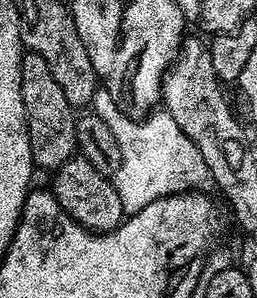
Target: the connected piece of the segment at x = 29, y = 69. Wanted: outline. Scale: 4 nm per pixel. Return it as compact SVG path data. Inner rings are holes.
M25 50L21 54L20 92L26 113L33 164L40 169L61 167L65 161L77 154L77 112L70 105L70 101L66 101L66 93L62 93L58 81L54 81L54 73L50 73L50 65L46 65L46 57L29 50Z

